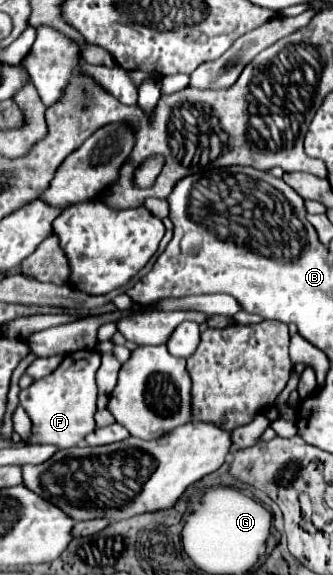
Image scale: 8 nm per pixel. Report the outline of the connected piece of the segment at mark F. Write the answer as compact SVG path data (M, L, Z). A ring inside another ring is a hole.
M77 350L67 354L55 372L35 380L27 390L21 390L19 402L31 418L31 436L27 444L53 444L57 448L73 448L79 446L87 434L95 430L95 372L99 366L101 354L97 350Z

